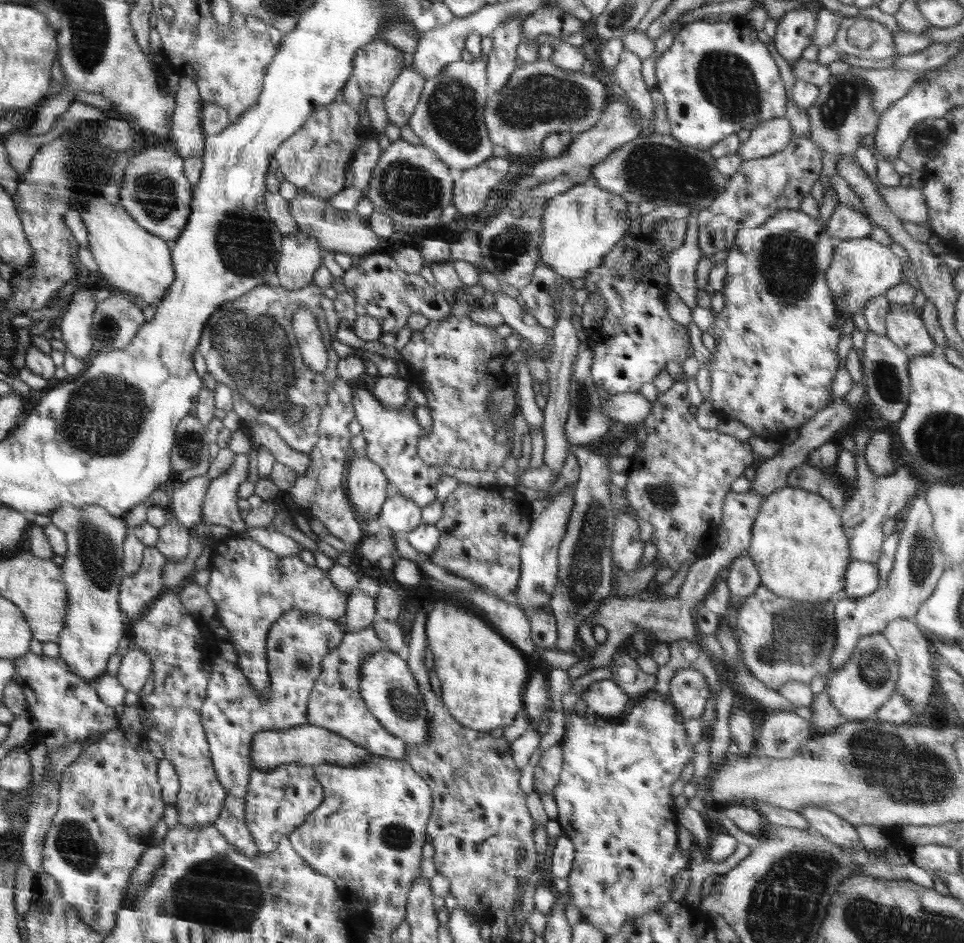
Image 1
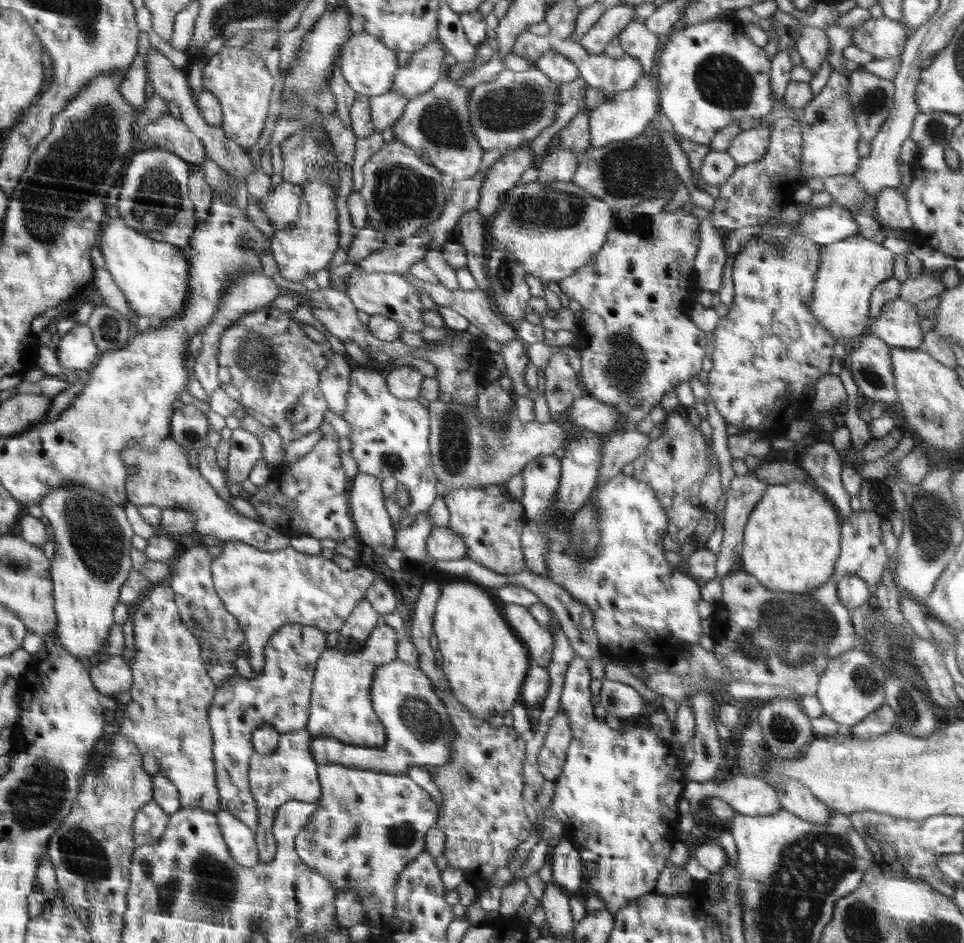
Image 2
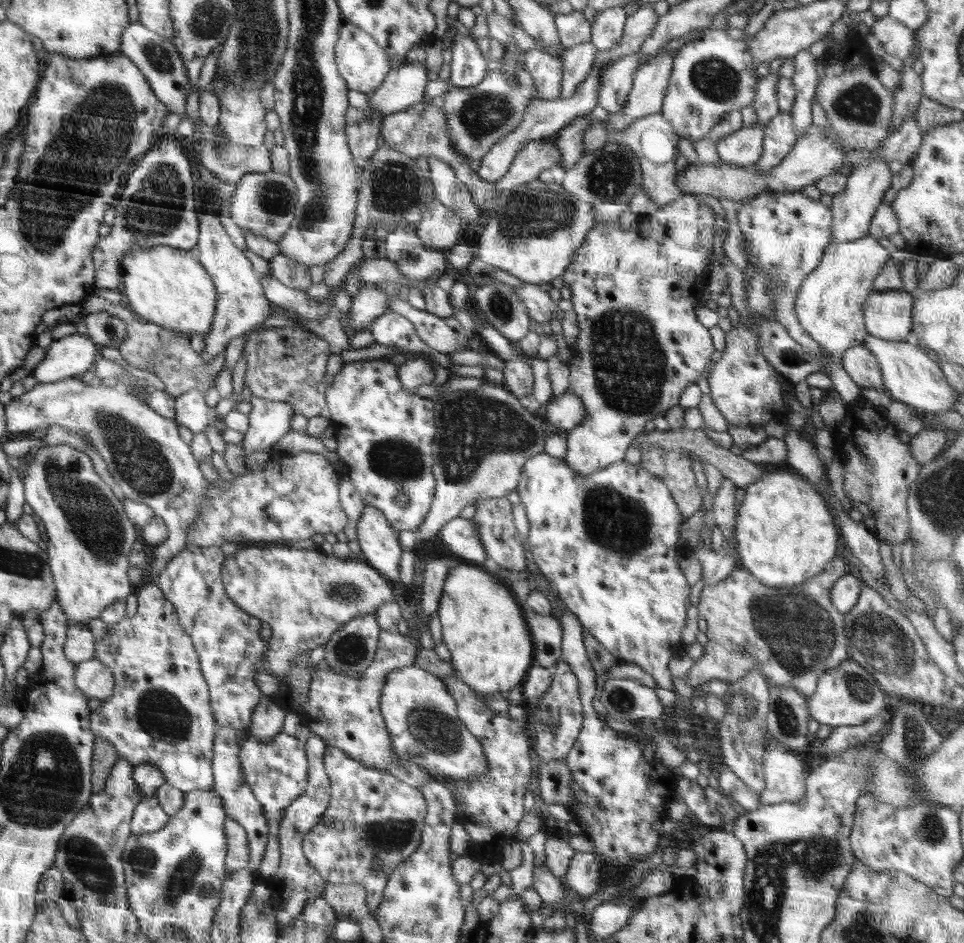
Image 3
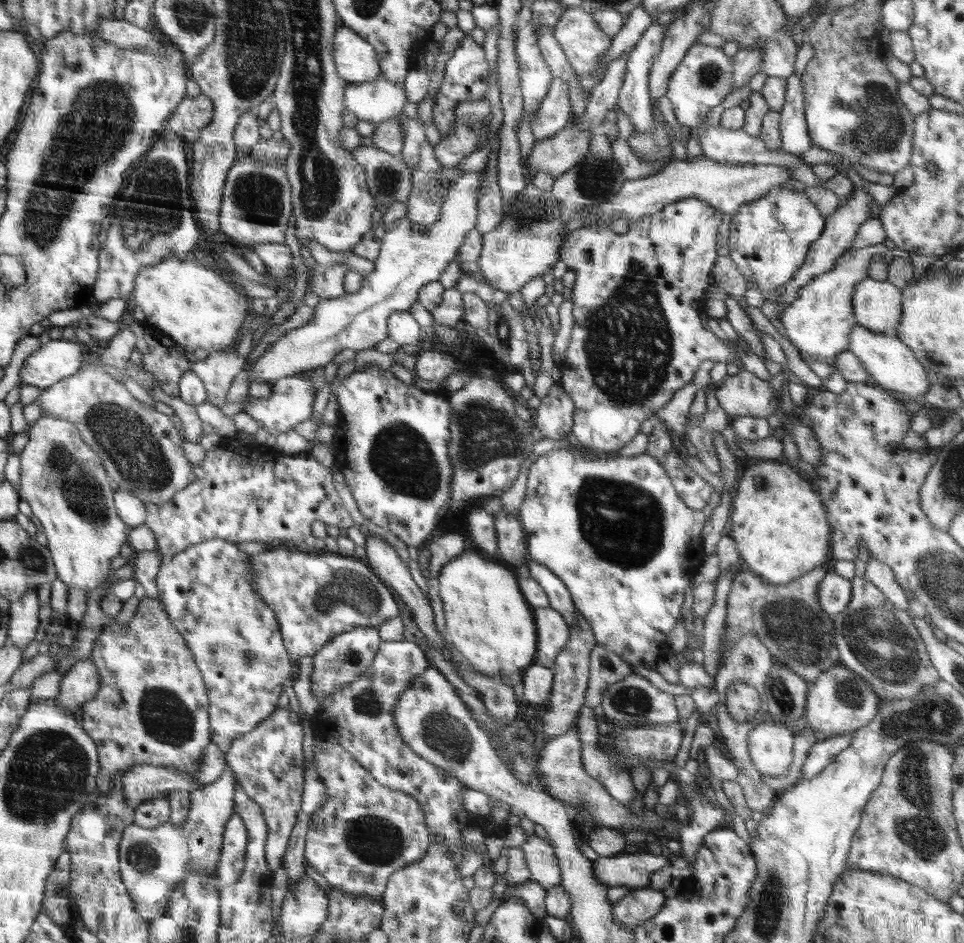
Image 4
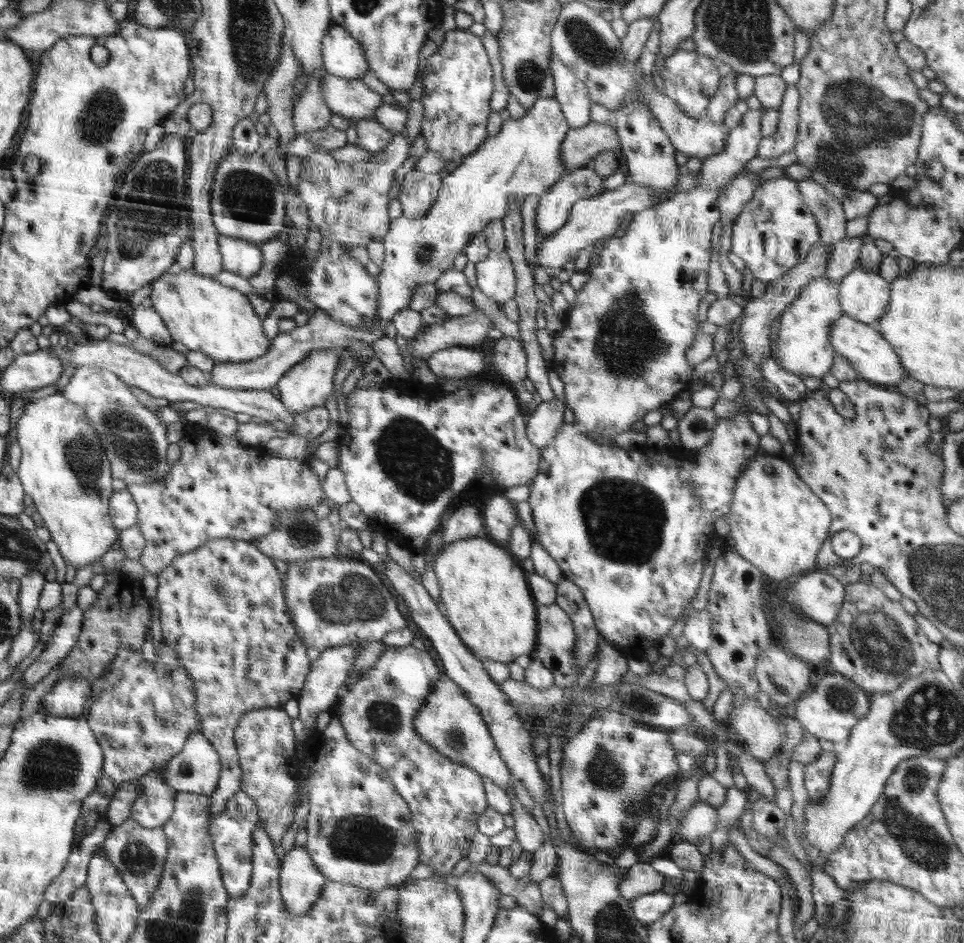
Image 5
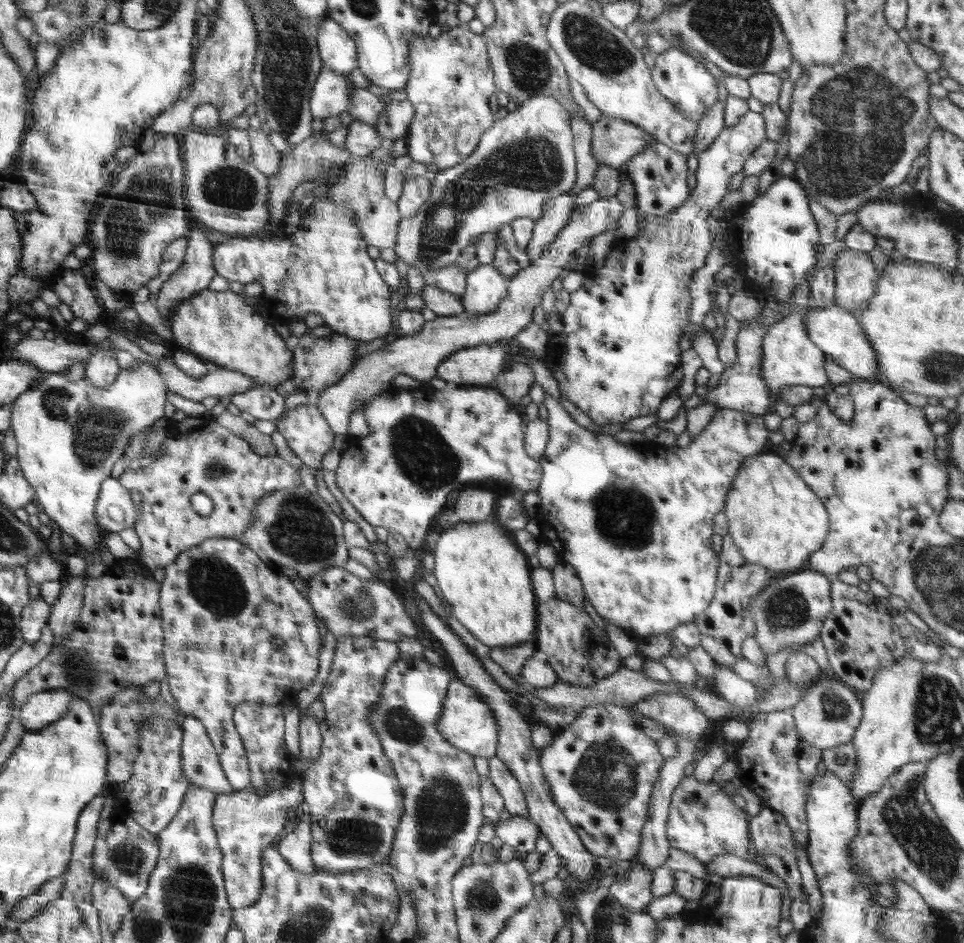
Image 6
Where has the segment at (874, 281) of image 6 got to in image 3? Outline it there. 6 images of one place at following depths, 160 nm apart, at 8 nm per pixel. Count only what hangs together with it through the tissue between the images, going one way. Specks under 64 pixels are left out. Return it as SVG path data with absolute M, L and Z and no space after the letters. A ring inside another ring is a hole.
M872 290L863 312L867 335L891 342L905 341L912 329L912 302L906 291Z

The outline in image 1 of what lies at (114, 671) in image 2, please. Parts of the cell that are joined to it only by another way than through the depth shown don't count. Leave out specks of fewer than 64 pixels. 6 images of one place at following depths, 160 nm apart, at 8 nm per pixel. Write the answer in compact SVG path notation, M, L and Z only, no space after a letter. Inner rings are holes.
M136 644L125 649L116 678L128 691L139 693L153 674L151 658Z

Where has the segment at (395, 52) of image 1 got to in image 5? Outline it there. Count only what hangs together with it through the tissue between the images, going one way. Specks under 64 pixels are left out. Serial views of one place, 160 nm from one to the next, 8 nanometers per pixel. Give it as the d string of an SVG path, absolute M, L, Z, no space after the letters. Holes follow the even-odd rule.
M331 25L322 39L321 54L328 74L345 79L361 79L369 67L361 44L345 29Z

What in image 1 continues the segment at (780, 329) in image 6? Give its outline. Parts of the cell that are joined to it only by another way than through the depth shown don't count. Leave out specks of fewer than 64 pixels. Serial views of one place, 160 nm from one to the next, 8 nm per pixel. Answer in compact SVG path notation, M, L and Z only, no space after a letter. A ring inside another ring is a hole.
M870 236L837 241L832 263L826 271L826 284L838 314L853 321L856 312L862 312L870 298L885 295L890 288L901 283L902 263L903 260L891 252L890 246L878 243Z

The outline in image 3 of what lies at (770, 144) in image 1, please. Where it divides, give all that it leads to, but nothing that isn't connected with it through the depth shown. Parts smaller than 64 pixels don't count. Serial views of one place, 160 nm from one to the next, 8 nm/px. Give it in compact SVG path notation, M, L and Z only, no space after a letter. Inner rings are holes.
M742 127L726 138L717 140L715 147L724 163L754 166L763 151L763 138L763 127Z

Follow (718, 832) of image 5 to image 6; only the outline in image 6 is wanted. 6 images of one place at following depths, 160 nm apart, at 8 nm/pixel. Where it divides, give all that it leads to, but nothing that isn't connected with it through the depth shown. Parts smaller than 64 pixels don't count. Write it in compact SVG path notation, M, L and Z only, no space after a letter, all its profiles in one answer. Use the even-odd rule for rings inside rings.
M724 853L715 856L709 863L705 863L704 870L710 877L717 874L722 878L730 878L730 876L746 876L762 880L764 883L776 887L781 894L782 905L780 906L780 917L790 921L790 906L792 900L788 894L788 888L784 886L784 882L780 878L776 878L772 872L762 866L759 861L744 860L736 855Z

